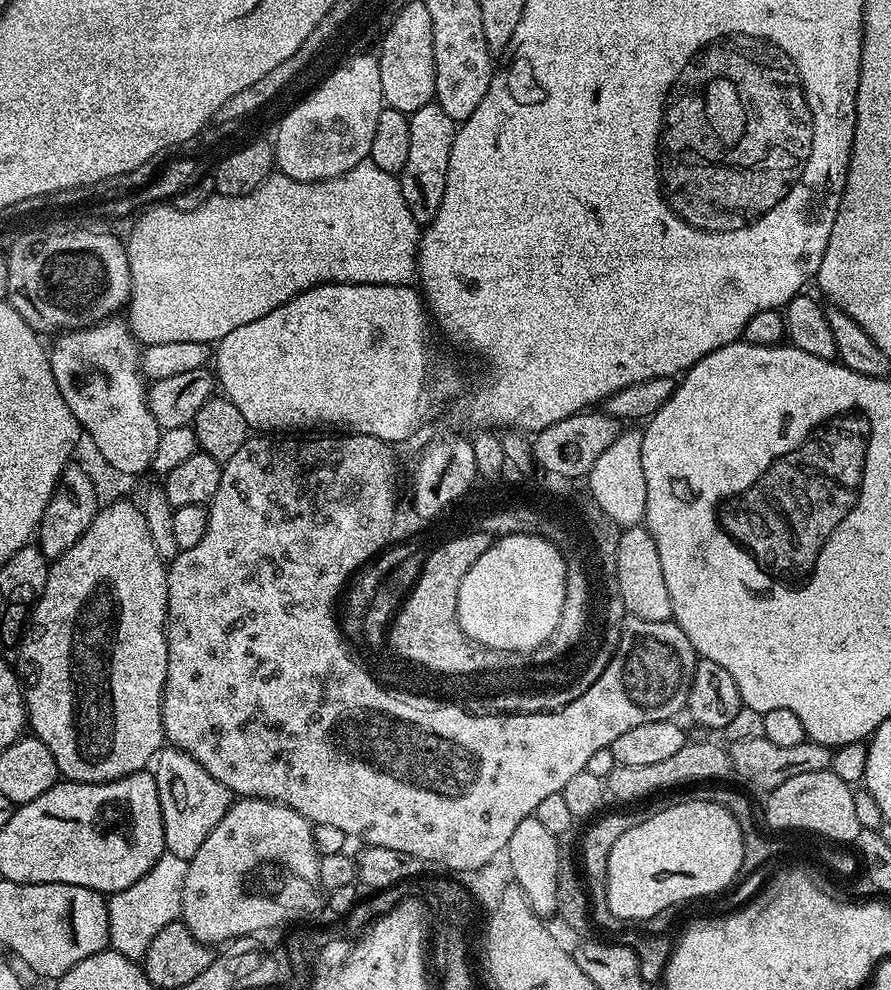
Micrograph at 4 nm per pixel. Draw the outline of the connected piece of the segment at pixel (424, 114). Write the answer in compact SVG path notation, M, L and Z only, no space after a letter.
M435 102L411 113L408 121L410 154L406 157L406 166L398 173L398 179L410 214L414 214L417 224L427 226L434 214L438 214L438 206L442 206L442 194L446 194L446 170L450 166L450 150L454 146L458 124Z

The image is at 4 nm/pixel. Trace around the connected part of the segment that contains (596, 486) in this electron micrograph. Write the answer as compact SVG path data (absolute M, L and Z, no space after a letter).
M625 427L620 436L610 442L602 458L594 462L586 477L587 491L596 507L621 529L639 525L646 510L646 474L642 474L643 437L639 427Z

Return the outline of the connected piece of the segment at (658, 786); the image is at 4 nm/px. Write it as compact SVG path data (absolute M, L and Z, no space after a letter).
M700 740L697 744L685 742L682 750L676 751L671 758L662 762L654 762L651 766L617 766L606 779L606 788L620 800L628 802L644 802L647 796L660 792L663 788L676 788L679 784L695 785L697 782L720 782L724 775L732 772L732 763L728 760L727 751L716 744L707 744Z

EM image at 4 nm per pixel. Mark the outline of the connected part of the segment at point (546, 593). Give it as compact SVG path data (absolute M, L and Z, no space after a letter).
M514 533L509 536L502 536L493 539L492 545L488 550L468 570L465 577L462 578L461 585L458 586L457 600L457 620L464 624L464 629L471 631L476 640L483 640L487 644L495 644L496 648L532 648L539 644L545 636L548 636L550 627L556 624L558 611L560 611L560 599L563 595L563 564L560 563L560 557L552 551L551 546L544 544L540 536L530 533Z

